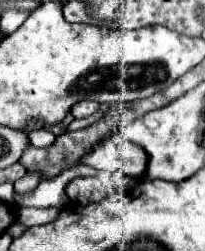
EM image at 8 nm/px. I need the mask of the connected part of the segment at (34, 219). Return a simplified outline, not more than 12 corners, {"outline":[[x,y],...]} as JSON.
{"outline":[[21,207],[17,221],[27,227],[51,223],[61,209]]}

